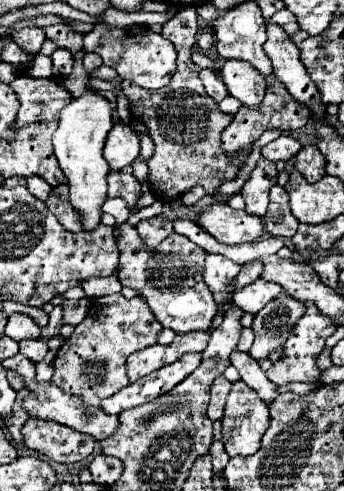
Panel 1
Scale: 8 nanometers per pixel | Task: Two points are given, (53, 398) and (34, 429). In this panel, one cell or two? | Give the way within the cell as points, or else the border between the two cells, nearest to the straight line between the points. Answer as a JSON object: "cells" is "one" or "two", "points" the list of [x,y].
{"cells":"two","points":[[29,419],[53,421],[57,422],[57,424],[63,424],[63,426],[68,426],[74,431],[92,436],[98,443]]}

